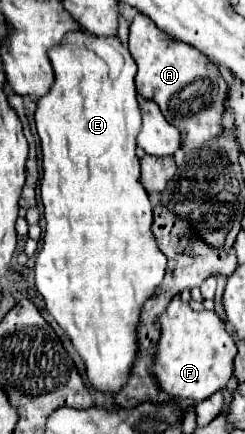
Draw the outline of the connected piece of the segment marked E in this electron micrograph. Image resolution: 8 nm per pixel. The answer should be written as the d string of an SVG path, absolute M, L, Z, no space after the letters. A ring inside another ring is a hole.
M86 31L68 33L58 47L50 49L48 57L52 61L56 79L54 79L54 85L48 91L48 95L44 95L38 101L38 109L34 115L36 131L40 135L40 147L42 147L42 171L44 173L42 173L42 181L40 181L40 197L44 203L44 219L46 219L44 247L42 247L36 267L34 267L36 287L46 301L46 309L56 319L56 323L64 329L64 333L70 337L74 349L82 357L82 361L86 365L88 383L96 391L116 397L116 393L120 393L120 389L124 389L124 385L128 383L130 371L138 359L136 357L136 353L138 353L136 325L140 321L140 311L142 311L144 303L154 295L156 287L164 281L164 269L166 269L166 257L164 257L164 253L160 253L160 249L154 241L154 233L152 233L152 205L150 205L150 199L148 199L144 187L140 185L140 159L136 155L136 133L140 131L142 117L140 117L140 107L136 101L136 87L134 87L136 63L132 59L132 55L128 53L128 49L118 41L118 37L92 37Z

